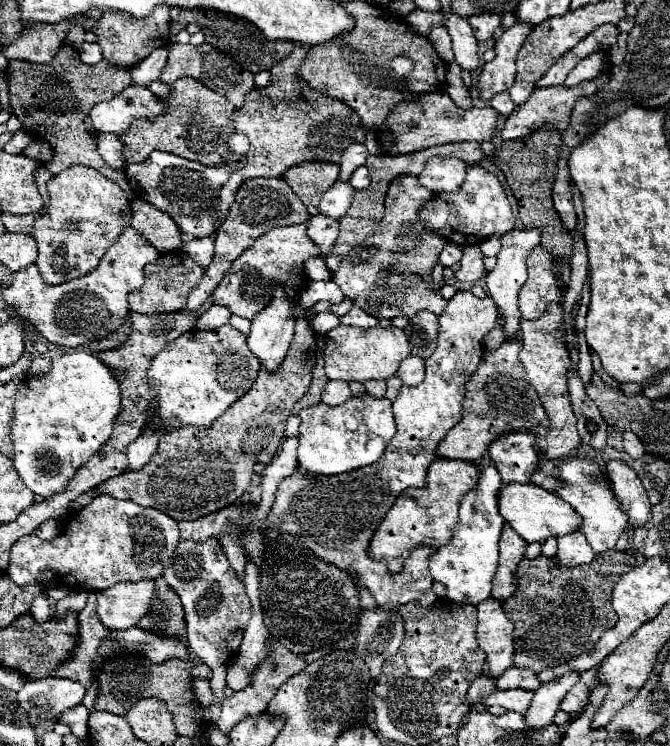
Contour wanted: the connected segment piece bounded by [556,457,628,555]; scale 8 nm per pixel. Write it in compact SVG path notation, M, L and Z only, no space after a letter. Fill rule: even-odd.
M584 457L570 459L570 461L562 463L558 477L566 481L566 487L558 489L556 495L562 497L564 501L568 501L576 509L576 513L582 515L584 525L580 527L580 533L584 533L584 537L588 539L594 553L600 555L600 553L606 553L608 549L614 549L618 537L626 529L628 517L626 517L626 513L620 511L620 503L618 503L616 495L614 495L614 491L602 481L602 471L598 469L596 461L592 457L588 457L588 459L584 459ZM592 475L598 475L600 481L590 481Z

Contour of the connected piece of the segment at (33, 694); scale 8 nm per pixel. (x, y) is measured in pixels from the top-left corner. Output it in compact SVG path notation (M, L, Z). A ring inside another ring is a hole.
M46 677L28 679L18 691L18 705L26 711L30 725L40 727L58 719L66 709L82 703L84 687L76 681Z

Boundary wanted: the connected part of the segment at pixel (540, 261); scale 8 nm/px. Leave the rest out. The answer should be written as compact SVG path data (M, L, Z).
M540 245L528 255L528 281L520 289L518 305L522 319L538 319L552 301L564 301L564 285L554 273L556 259Z

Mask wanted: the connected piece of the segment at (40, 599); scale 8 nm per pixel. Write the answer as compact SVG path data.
M40 593L34 599L34 603L30 607L30 613L32 613L34 621L38 621L38 623L44 623L44 621L50 619L50 601L48 601L48 597L44 593Z

